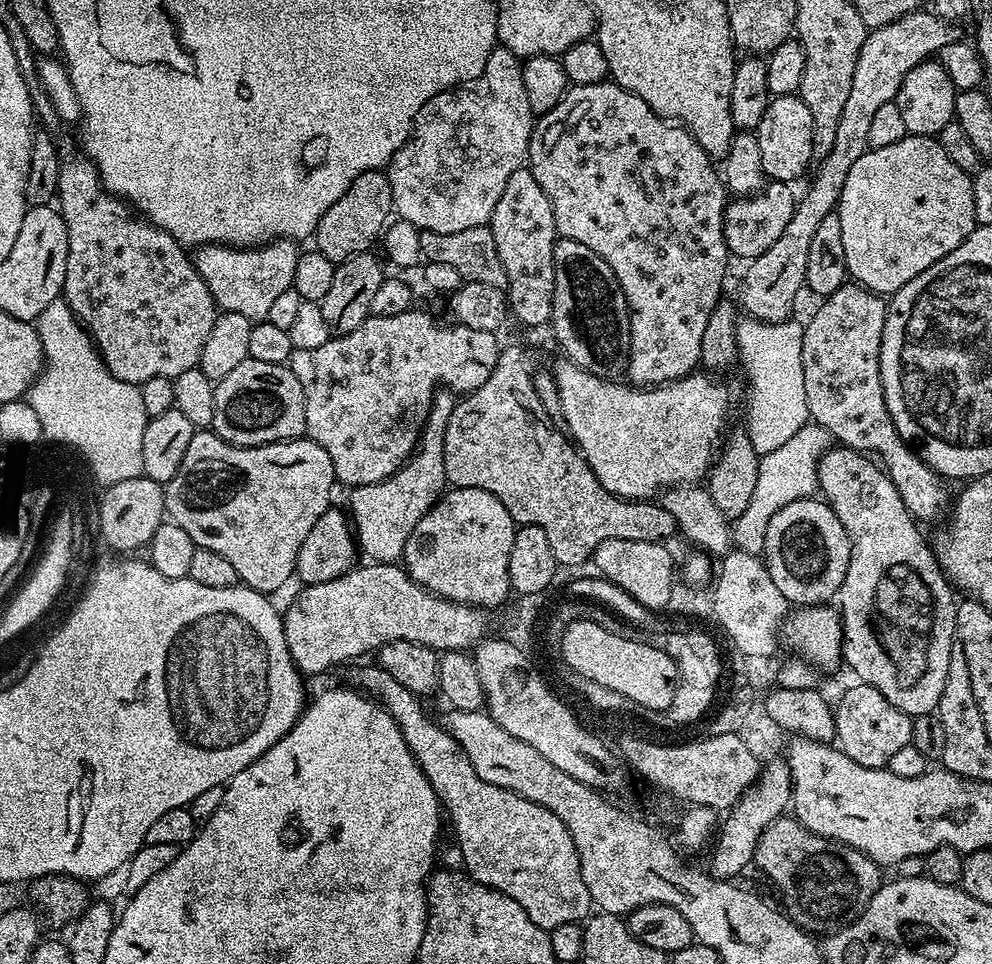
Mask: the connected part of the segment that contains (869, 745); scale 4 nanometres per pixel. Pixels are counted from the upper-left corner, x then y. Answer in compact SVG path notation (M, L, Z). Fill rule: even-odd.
M853 683L853 688L848 688L840 696L840 701L835 701L836 738L835 747L840 749L846 758L858 762L858 766L867 768L887 769L890 757L896 751L902 750L912 742L912 717L908 716L898 706L886 702L874 686Z

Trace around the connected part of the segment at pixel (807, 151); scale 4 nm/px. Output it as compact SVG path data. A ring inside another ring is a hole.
M799 95L773 96L769 99L766 114L762 114L762 122L758 122L754 129L758 138L758 150L762 153L762 170L769 181L796 182L804 171L809 171L813 163L813 130L814 118L810 118L810 110Z

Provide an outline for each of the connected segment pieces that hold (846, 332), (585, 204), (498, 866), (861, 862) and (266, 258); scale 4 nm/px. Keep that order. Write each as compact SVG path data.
M845 282L819 304L820 309L803 325L802 378L806 378L809 417L843 447L878 458L913 520L943 517L950 508L945 477L926 466L904 443L886 410L880 381L882 326L886 326L888 313L885 297L858 283Z
M607 79L593 84L571 85L558 102L558 106L539 117L538 123L532 129L526 164L531 168L534 178L538 178L538 186L542 186L542 190L546 190L550 198L557 233L565 240L590 246L590 250L594 250L594 254L601 256L610 266L610 270L614 270L614 278L628 303L630 342L626 365L627 379L636 386L655 386L669 384L672 380L680 380L688 373L697 371L702 354L702 333L706 330L706 321L710 319L710 310L714 310L714 306L721 303L720 283L728 272L728 260L730 261L730 253L724 241L726 189L719 171L714 167L712 157L704 153L702 146L698 146L698 142L689 134L687 128L658 115L654 110L650 110L650 106L646 106L646 102L642 102L642 98L630 94L630 90Z
M360 662L352 666L357 668L347 669L347 683L363 692L365 697L378 701L394 718L394 722L398 722L398 730L402 730L402 738L406 738L413 758L436 791L447 819L448 816L452 819L452 828L460 843L460 856L464 859L463 871L482 886L514 898L514 902L518 902L518 906L530 914L530 922L540 928L551 930L567 924L580 924L593 911L594 905L590 890L586 890L586 882L582 882L582 866L574 838L562 818L558 818L558 814L550 814L550 810L546 810L546 806L538 806L538 802L530 802L510 790L502 790L502 786L490 786L490 782L482 782L474 766L470 766L470 758L466 758L466 750L454 742L443 723L436 721L435 724L432 721L431 714L424 709L425 701L406 690L406 686L402 686L402 682L398 682L391 674L386 674L379 663L364 663L368 662Z
M788 814L781 816L780 819L775 820L774 823L767 824L766 827L764 827L764 831L760 833L756 841L754 849L754 864L755 867L760 867L761 874L772 883L772 888L776 891L777 898L780 899L780 901L778 901L779 907L783 909L788 919L793 920L799 928L804 929L804 931L809 934L817 934L816 932L820 932L819 934L836 932L839 928L845 928L847 924L855 922L862 914L864 907L870 902L870 898L874 898L874 894L879 890L882 883L882 877L880 877L882 868L875 860L871 860L868 856L862 854L858 850L854 850L849 844L840 844L836 840L827 840L818 834L814 834L810 830L806 830L801 826L799 820Z
M273 240L267 244L237 248L205 244L194 252L196 273L206 282L221 311L242 314L257 322L267 319L271 303L282 291L291 288L299 251L291 240Z

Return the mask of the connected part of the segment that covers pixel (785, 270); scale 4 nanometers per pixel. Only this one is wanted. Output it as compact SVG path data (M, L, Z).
M917 10L890 22L881 28L873 28L869 31L866 42L862 42L862 50L858 54L858 66L854 66L854 82L850 86L850 95L846 97L846 107L842 110L842 119L838 121L838 131L834 137L834 146L830 146L830 154L822 158L811 173L812 181L808 184L808 189L796 201L796 209L786 222L786 230L782 230L782 235L778 237L778 242L766 250L758 258L754 258L747 265L744 272L744 281L740 284L740 300L738 304L744 308L749 317L753 320L761 320L767 324L777 324L789 319L793 315L792 307L796 304L796 295L800 288L805 287L806 278L806 257L810 255L810 238L814 238L814 230L818 230L818 225L822 223L822 218L826 214L836 212L840 203L842 186L846 186L846 174L850 174L850 166L862 158L862 154L869 151L868 139L870 138L870 121L874 118L874 113L881 107L895 101L898 90L902 86L902 78L914 66L918 66L922 61L929 59L933 54L939 53L940 49L948 44L953 44L955 40L961 39L962 32L959 32L957 25L951 20L944 20L931 10Z

